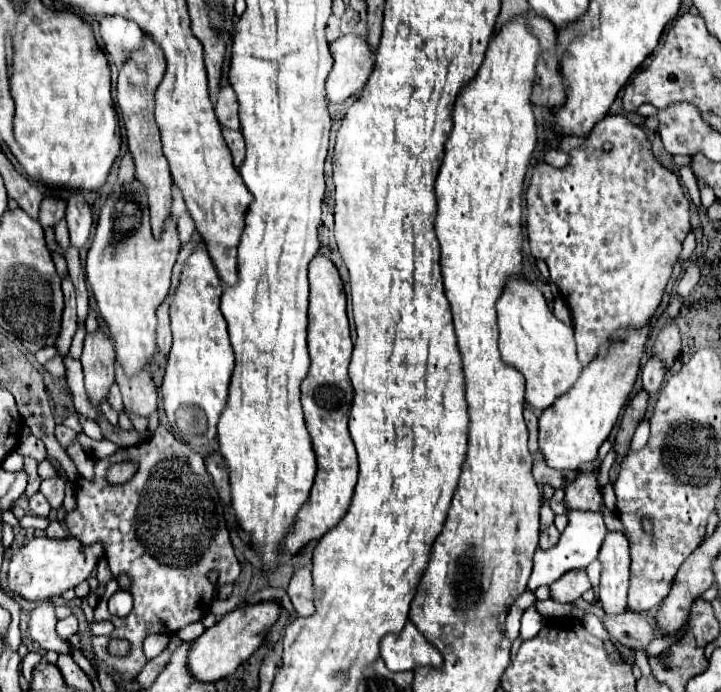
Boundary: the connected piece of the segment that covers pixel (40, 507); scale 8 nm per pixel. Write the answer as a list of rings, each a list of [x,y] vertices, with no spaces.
[[[35,493],[33,497],[29,497],[29,509],[37,517],[47,517],[51,511],[51,505],[47,503],[47,499],[41,493]]]

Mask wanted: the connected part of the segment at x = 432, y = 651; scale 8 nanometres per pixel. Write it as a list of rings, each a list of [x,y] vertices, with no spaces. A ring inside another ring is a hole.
[[[409,621],[401,633],[389,633],[381,641],[381,659],[391,671],[411,671],[417,665],[441,667],[441,653],[425,641]]]

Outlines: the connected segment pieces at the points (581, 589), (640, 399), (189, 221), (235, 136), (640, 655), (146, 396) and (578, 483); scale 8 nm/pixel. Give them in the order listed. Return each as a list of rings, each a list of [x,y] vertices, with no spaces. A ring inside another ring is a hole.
[[[577,569],[577,571],[569,571],[565,573],[559,581],[555,581],[549,591],[551,591],[551,599],[557,603],[573,603],[575,599],[579,599],[587,589],[591,587],[585,569]]]
[[[641,391],[637,393],[629,407],[625,409],[623,413],[623,419],[621,419],[621,425],[619,425],[619,431],[617,431],[617,437],[615,437],[615,463],[619,463],[627,453],[629,453],[629,445],[631,445],[631,437],[637,429],[637,425],[641,423],[641,419],[645,417],[645,411],[647,411],[647,393]]]
[[[187,211],[178,217],[177,231],[182,243],[189,241],[192,237],[195,231],[195,223]]]
[[[223,129],[223,137],[231,149],[231,155],[233,155],[233,165],[235,169],[239,169],[241,161],[245,159],[245,141],[243,141],[243,135],[241,131],[233,131],[233,129]]]
[[[629,647],[633,657],[635,657],[635,663],[637,667],[641,669],[643,675],[651,675],[651,667],[649,667],[649,661],[647,661],[647,653],[643,649],[637,649],[637,647]]]
[[[115,365],[115,381],[121,389],[123,405],[127,411],[149,417],[157,409],[157,389],[149,371],[141,371],[137,377],[125,377],[121,365]]]
[[[601,457],[591,461],[591,469],[589,471],[581,471],[577,475],[577,479],[571,481],[565,487],[565,501],[567,501],[569,511],[581,509],[581,511],[599,513],[599,505],[603,501],[601,491],[599,491],[599,483],[597,483],[599,463],[601,463]]]

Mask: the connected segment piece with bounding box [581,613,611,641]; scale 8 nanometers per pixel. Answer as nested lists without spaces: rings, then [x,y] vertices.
[[[587,613],[587,615],[581,619],[581,623],[583,623],[585,629],[589,629],[589,633],[593,633],[595,637],[599,637],[599,639],[603,639],[603,641],[609,641],[609,639],[611,639],[611,635],[607,633],[607,629],[603,627],[603,621],[601,621],[597,615]]]

